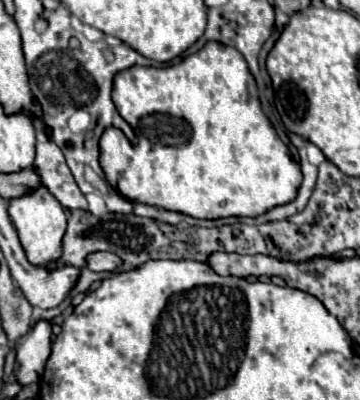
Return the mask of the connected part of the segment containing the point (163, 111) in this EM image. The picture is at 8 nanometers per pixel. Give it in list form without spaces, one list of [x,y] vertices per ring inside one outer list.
[[[209,41],[201,51],[167,67],[129,67],[113,79],[113,103],[133,127],[137,147],[119,129],[105,129],[99,139],[99,165],[107,183],[131,201],[179,211],[197,219],[255,217],[297,195],[301,169],[265,117],[247,61],[235,47]]]

